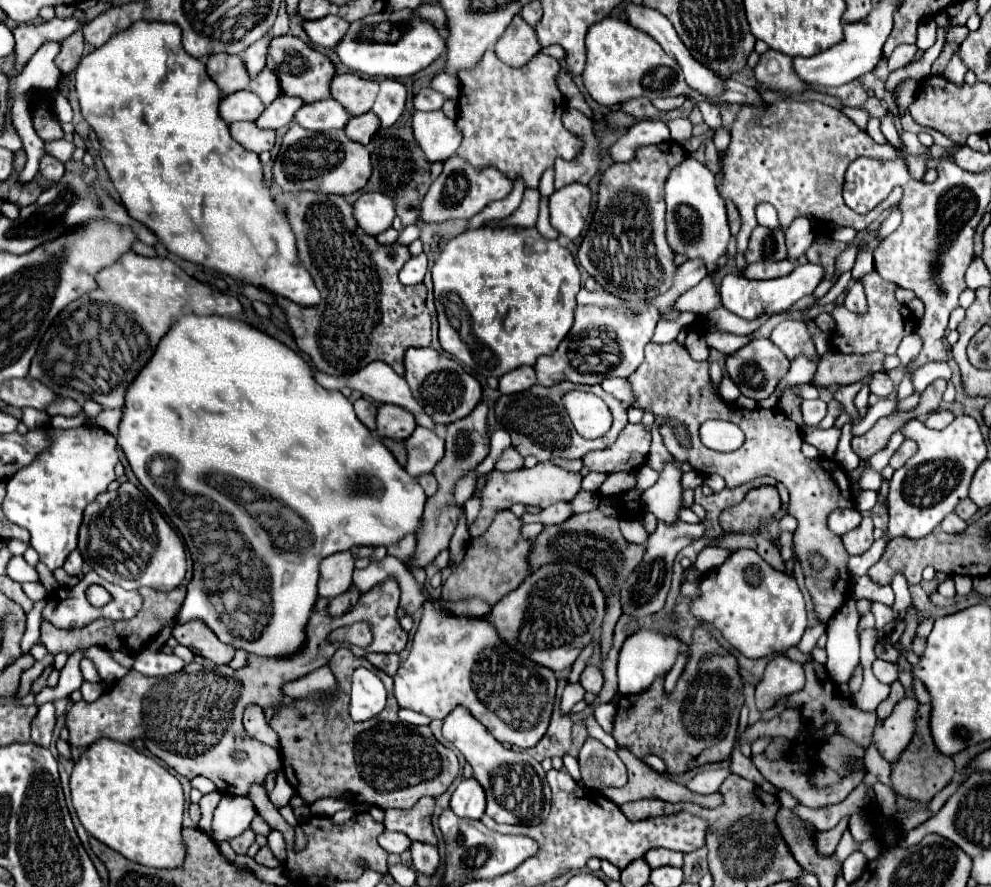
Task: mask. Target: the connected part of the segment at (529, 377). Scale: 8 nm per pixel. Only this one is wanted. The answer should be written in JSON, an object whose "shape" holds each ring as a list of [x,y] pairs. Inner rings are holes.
{"shape":[[[518,367],[510,373],[506,373],[502,379],[500,379],[500,393],[502,395],[510,395],[510,393],[520,393],[520,391],[526,391],[528,387],[536,385],[536,373],[534,373],[534,367]]]}

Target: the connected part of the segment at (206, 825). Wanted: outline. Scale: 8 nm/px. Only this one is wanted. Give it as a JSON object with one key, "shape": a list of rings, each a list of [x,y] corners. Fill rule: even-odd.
{"shape":[[[214,791],[214,793],[208,793],[208,795],[202,795],[202,799],[198,801],[200,803],[200,809],[202,809],[202,819],[198,823],[200,829],[204,829],[204,833],[210,835],[210,823],[212,823],[212,813],[214,813],[214,807],[218,805],[220,801],[220,791]]]}

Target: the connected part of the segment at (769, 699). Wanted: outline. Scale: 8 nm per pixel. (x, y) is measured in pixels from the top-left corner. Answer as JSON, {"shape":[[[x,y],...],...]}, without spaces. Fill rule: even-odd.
{"shape":[[[784,655],[774,657],[764,671],[762,681],[756,685],[758,711],[766,711],[774,707],[782,697],[800,691],[804,681],[804,669],[800,663],[794,663]]]}

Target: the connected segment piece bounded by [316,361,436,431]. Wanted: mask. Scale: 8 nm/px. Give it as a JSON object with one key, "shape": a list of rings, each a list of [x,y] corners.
{"shape":[[[372,361],[372,363],[370,363],[368,367],[364,367],[360,373],[354,373],[354,375],[348,375],[348,377],[328,377],[326,373],[316,371],[316,381],[318,381],[324,389],[328,389],[328,391],[342,391],[344,387],[348,387],[348,389],[352,389],[352,391],[360,391],[362,395],[366,395],[366,397],[370,397],[370,399],[374,399],[374,401],[378,401],[378,403],[398,405],[398,407],[410,411],[410,413],[414,415],[414,419],[416,419],[418,425],[430,427],[432,431],[434,431],[434,427],[436,427],[436,423],[432,421],[432,417],[426,415],[424,409],[420,407],[420,403],[416,403],[416,399],[412,397],[412,391],[410,391],[410,387],[408,387],[406,379],[400,377],[400,375],[396,375],[396,373],[392,371],[392,367],[388,367],[384,361]]]}

